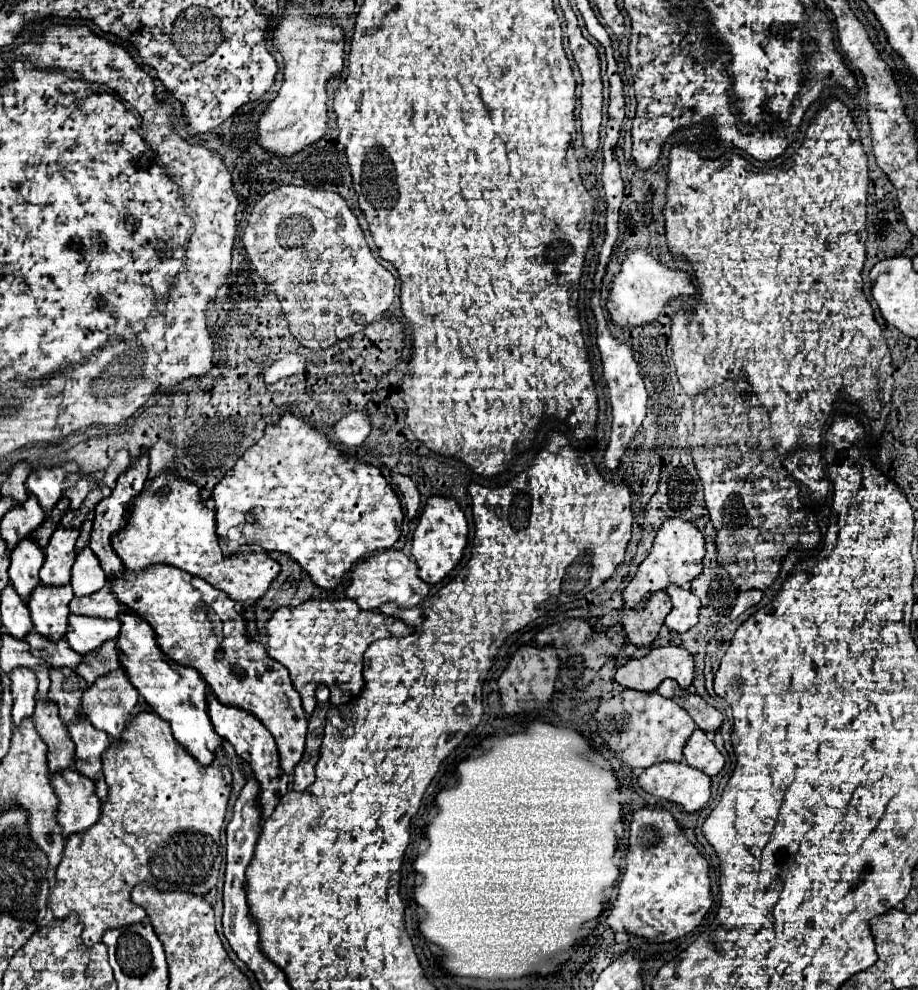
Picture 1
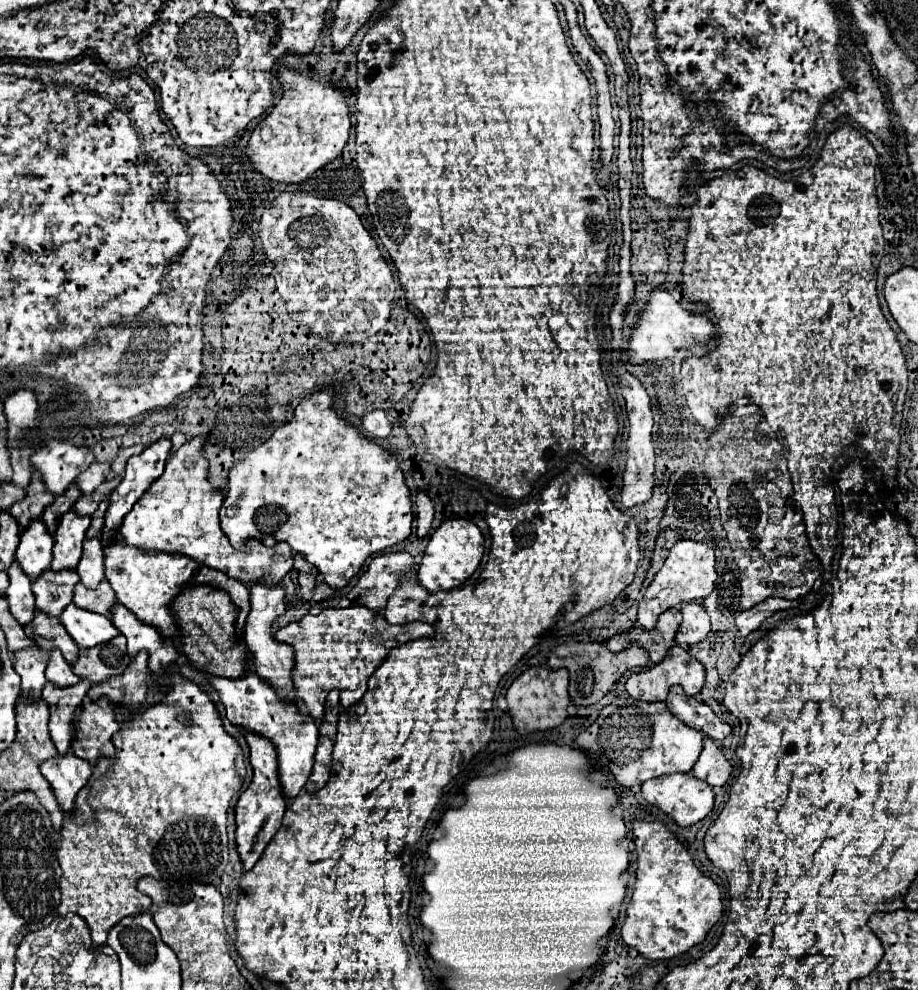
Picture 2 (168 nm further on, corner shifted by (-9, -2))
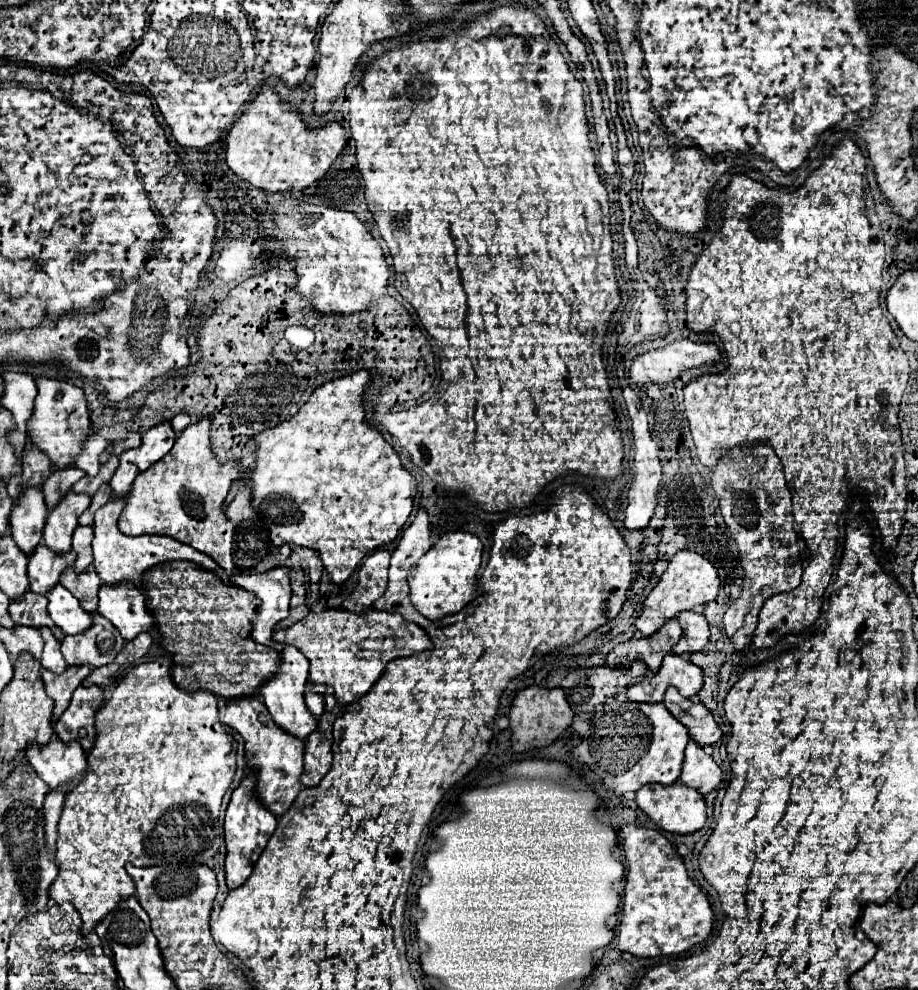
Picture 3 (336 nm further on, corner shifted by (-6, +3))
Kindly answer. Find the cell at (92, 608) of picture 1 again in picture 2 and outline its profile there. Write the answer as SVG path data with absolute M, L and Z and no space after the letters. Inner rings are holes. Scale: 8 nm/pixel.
M102 581L98 585L98 589L86 589L82 583L78 583L74 589L74 605L94 611L94 613L100 613L100 615L110 617L112 607L116 603L118 601L114 597L114 589L110 589L108 581Z

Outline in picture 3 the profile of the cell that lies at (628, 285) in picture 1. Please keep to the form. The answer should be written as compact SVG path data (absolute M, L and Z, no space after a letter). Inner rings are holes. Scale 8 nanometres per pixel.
M685 336L663 350L641 354L631 364L631 380L637 386L673 384L685 370L719 364L721 356L715 344L697 344Z

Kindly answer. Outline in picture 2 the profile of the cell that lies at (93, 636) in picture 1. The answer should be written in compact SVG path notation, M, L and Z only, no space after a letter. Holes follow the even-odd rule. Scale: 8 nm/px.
M72 603L64 609L60 621L82 649L102 645L120 633L108 617L100 613L88 613L86 609L80 609Z

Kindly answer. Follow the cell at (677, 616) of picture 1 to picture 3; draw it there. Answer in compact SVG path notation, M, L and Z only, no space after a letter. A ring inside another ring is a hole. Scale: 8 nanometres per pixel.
M681 612L677 620L683 628L683 636L671 652L677 656L701 652L709 642L709 624L705 616L699 612Z

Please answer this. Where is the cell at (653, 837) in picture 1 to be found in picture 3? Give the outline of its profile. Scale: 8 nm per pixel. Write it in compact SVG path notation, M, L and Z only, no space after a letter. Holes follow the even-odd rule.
M625 826L621 836L627 868L617 948L639 958L653 958L661 954L681 954L703 942L711 932L713 912L707 896L691 882L671 842L661 832L643 826Z

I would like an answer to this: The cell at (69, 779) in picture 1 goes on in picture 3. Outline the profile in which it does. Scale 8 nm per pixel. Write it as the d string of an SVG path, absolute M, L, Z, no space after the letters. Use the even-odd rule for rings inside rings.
M51 740L47 744L29 744L29 748L25 752L25 758L35 768L35 772L39 774L39 778L43 778L43 782L51 790L57 788L61 782L67 782L67 780L77 782L87 772L87 756L85 756L85 752L83 752L83 748L81 748L79 742L65 744L61 740Z

